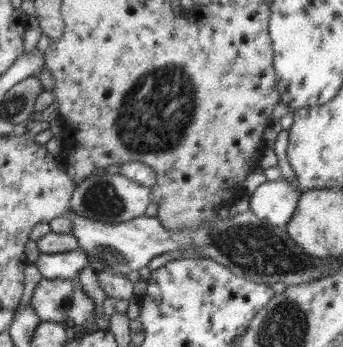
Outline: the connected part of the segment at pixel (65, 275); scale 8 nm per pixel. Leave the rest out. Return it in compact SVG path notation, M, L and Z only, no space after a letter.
M81 248L57 254L40 253L34 261L42 278L61 280L76 278L89 264L87 254Z

